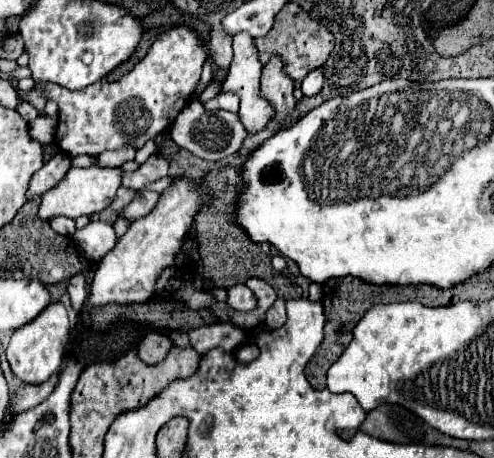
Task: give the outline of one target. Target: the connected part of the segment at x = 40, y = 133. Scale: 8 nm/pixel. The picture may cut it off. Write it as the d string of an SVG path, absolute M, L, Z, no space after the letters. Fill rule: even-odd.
M40 115L30 123L30 137L42 145L54 143L54 131L56 131L56 119L48 115Z

